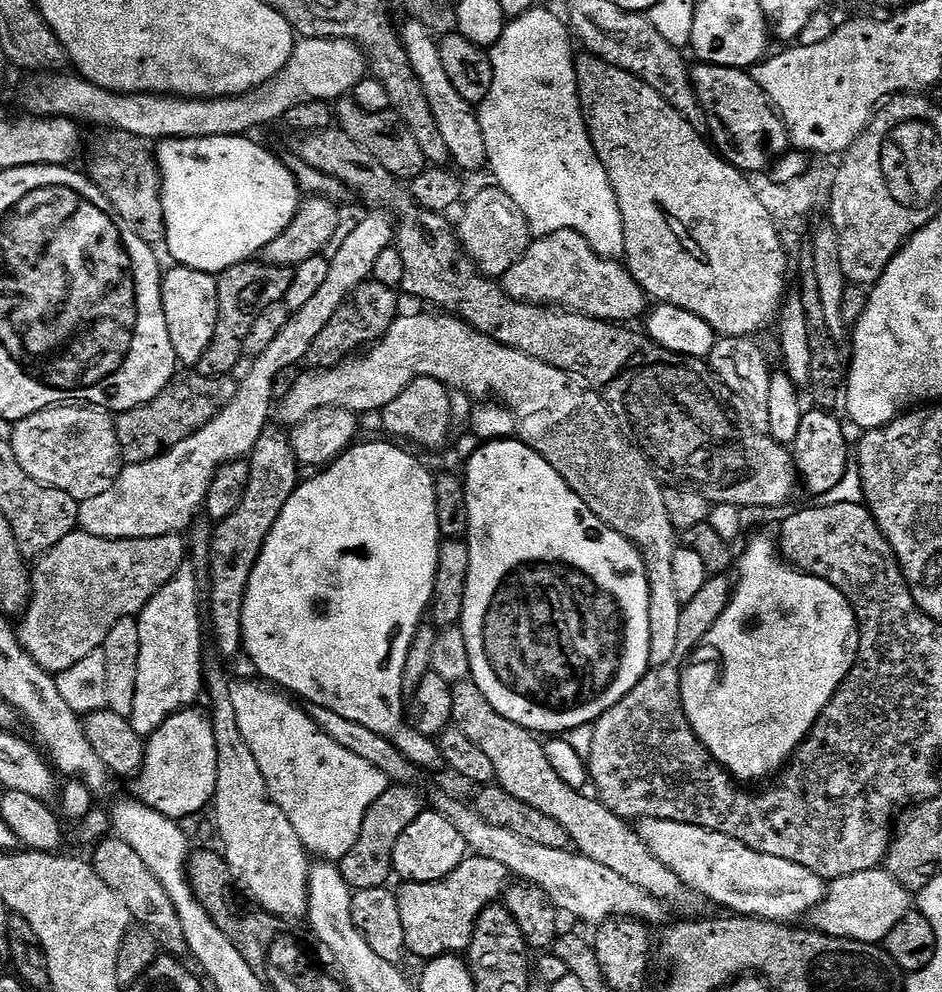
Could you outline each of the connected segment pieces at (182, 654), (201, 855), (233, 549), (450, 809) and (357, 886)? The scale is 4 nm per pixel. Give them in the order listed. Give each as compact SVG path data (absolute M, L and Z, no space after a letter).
M185 562L174 576L140 611L138 617L138 682L134 690L134 706L130 717L134 730L139 736L150 737L171 715L193 707L196 699L202 696L202 660L200 651L204 640L200 637L202 628L202 586L196 582L198 573L191 563Z
M200 848L197 852L196 849L189 851L188 881L194 890L194 898L198 898L198 902L206 910L206 914L210 914L210 918L214 918L214 922L226 934L226 938L230 938L230 942L234 942L234 946L238 946L242 958L246 958L246 962L250 962L250 966L257 970L262 952L266 950L272 937L279 932L279 926L282 923L280 917L271 916L270 913L263 910L248 912L245 916L235 916L227 908L230 873L224 857L219 851L211 852L208 848Z
M272 431L263 432L251 456L247 457L250 482L246 486L242 506L238 506L238 510L234 510L230 518L219 521L212 529L210 562L206 573L206 624L207 627L208 624L212 627L212 640L221 652L221 657L232 656L236 651L241 651L240 619L250 574L258 562L258 554L274 522L278 522L278 514L282 514L282 506L286 506L290 494L294 494L301 479L301 469L292 453L291 439L285 433L283 436L280 432Z
M436 796L430 800L430 804L435 811L445 816L450 826L458 830L458 834L462 834L473 855L493 859L506 866L508 873L517 881L546 890L550 902L554 902L554 906L563 915L565 912L576 920L585 920L591 926L599 926L617 916L643 920L649 926L665 923L665 905L644 890L638 890L638 886L626 882L626 878L614 874L614 870L594 862L594 858L586 858L568 848L553 850L551 846L538 846L527 838L522 838L522 834L514 834L514 830L502 830L502 826L486 822L486 818L479 816L471 803L463 804L452 796Z
M389 786L381 796L372 803L370 810L362 818L362 834L358 834L358 842L350 849L350 854L338 862L342 878L349 888L356 892L374 890L385 887L388 879L393 879L392 855L398 838L402 838L402 830L414 822L426 811L426 800L423 800L412 786Z

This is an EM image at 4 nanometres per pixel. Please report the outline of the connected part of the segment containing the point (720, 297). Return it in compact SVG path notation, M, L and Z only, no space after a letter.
M584 54L576 60L576 81L580 91L580 111L584 118L584 124L588 127L588 133L592 139L594 150L606 170L606 174L612 183L614 194L618 198L618 210L622 210L622 226L624 227L624 254L623 263L626 265L638 286L644 291L645 297L662 304L673 304L690 314L698 314L698 318L706 321L716 332L717 337L746 336L755 337L755 332L760 332L768 323L775 321L780 314L780 306L784 302L786 289L784 289L784 275L788 272L790 259L783 250L780 241L778 224L772 220L765 207L757 201L757 196L750 190L750 182L747 175L729 164L725 157L716 151L715 147L658 90L646 86L646 82L639 80L634 74L626 70L618 70L618 66L610 66L605 60L599 60L597 56Z

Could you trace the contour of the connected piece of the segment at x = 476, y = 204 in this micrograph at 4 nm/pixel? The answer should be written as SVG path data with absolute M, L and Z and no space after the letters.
M489 186L470 196L467 197L468 205L467 200L463 205L464 213L458 223L460 246L485 276L503 278L506 270L510 270L514 262L523 258L525 250L534 239L528 228L528 220L522 210L518 210L514 198L510 198L510 194L500 188Z

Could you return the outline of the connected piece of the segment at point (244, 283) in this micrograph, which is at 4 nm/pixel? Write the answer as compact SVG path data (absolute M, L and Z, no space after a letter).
M253 258L238 266L230 266L219 273L218 286L218 322L216 333L206 350L202 368L210 376L226 376L232 373L234 366L244 355L244 339L254 326L254 318L266 310L266 306L279 304L286 290L290 290L293 269L279 268L276 264L266 264Z

